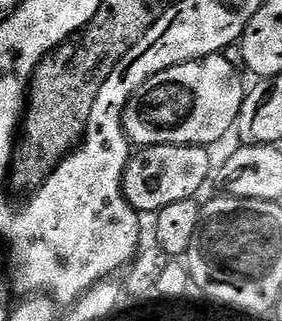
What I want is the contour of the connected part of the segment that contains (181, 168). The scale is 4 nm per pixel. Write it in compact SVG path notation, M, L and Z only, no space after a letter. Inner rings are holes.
M147 145L139 148L126 164L126 170L122 176L122 198L140 215L159 213L161 209L172 203L180 203L180 199L197 198L198 192L205 187L206 180L209 177L211 180L212 177L210 153L209 148L200 145Z

